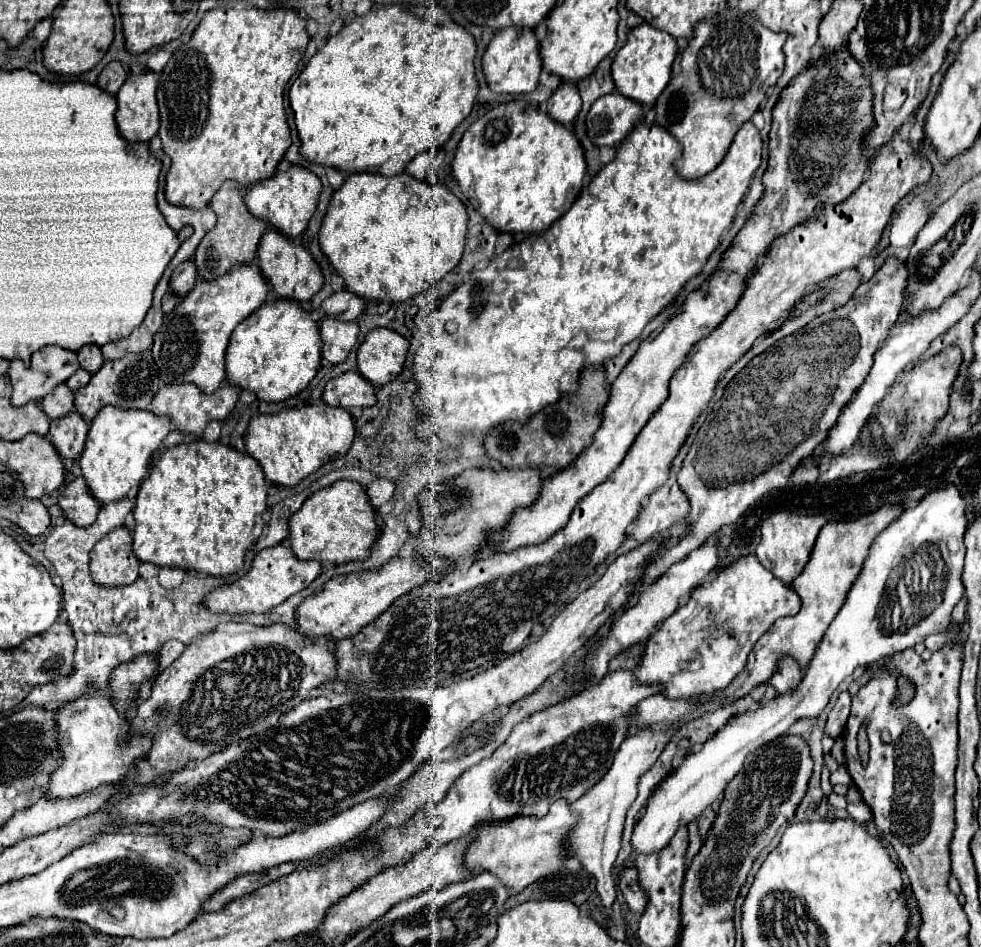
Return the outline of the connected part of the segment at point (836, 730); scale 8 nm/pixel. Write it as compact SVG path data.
M844 691L844 693L840 693L834 709L828 713L826 735L838 737L844 731L844 727L846 727L848 715L850 715L850 695L848 695L848 691Z

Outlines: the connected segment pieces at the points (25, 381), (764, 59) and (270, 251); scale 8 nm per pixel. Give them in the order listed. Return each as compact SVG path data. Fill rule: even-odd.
M48 347L48 359L44 367L32 363L26 367L22 361L12 361L8 377L12 381L12 405L26 405L28 401L40 401L48 395L58 383L68 381L78 369L76 351L66 351L60 347Z
M724 7L716 17L694 27L694 37L688 41L686 49L678 51L678 57L674 59L670 83L656 99L658 127L670 131L672 137L682 145L682 157L674 163L674 169L682 179L696 181L720 165L740 125L758 111L768 87L776 85L778 77L782 75L784 43L786 33L774 33L760 25L752 13L742 13L730 7Z
M268 227L268 231L264 233L264 237L258 245L258 257L256 259L258 259L258 267L260 267L262 275L268 279L268 283L274 289L274 297L296 299L300 303L306 303L324 285L322 269L320 269L318 261L314 259L314 255L310 253L310 249L304 247L302 243L296 243L294 239L286 237L284 233L280 233L274 227Z

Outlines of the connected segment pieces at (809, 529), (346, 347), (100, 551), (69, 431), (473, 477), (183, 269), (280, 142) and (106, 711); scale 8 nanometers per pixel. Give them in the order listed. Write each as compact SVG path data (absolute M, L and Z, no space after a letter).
M788 511L772 513L760 527L762 539L756 549L758 561L766 569L770 569L786 587L792 587L794 579L806 567L806 561L810 561L810 551L814 547L814 539L826 523L828 521L822 515L798 515L798 513L788 513Z
M324 317L320 323L320 329L322 329L322 339L324 339L322 357L332 365L342 363L358 341L358 331L360 331L358 323L338 321L336 317Z
M124 525L102 537L90 557L92 577L102 585L128 585L138 579L140 561L132 553L132 535Z
M78 411L50 421L50 439L64 459L80 457L88 433L88 423Z
M468 469L446 487L422 491L418 495L418 507L424 519L424 527L414 537L418 545L414 555L444 555L448 559L454 559L458 569L466 569L474 563L476 551L484 545L484 535L488 535L492 529L502 527L516 507L528 507L538 497L538 491L538 469Z
M194 259L184 261L182 265L178 265L178 269L174 269L172 277L170 277L170 289L184 297L196 283L196 273L194 273Z
M228 1L224 7L212 9L202 17L202 21L196 27L196 31L192 33L190 41L186 45L182 45L180 49L176 49L174 55L170 57L170 61L166 63L162 77L160 77L158 93L156 93L158 105L160 105L160 131L158 131L158 135L162 139L164 151L172 159L172 165L168 169L168 175L166 175L166 199L172 205L186 205L192 209L200 209L202 205L210 203L212 195L220 189L220 185L226 179L238 181L240 187L248 187L248 185L254 185L262 179L272 177L274 169L278 167L286 149L292 143L290 127L288 127L288 119L286 119L286 111L284 111L284 87L290 81L290 77L296 73L298 61L302 59L308 41L310 41L310 35L306 31L306 19L298 17L298 13L294 13L292 9L258 9L258 7L250 7L248 3L242 3L242 1Z
M88 691L86 695L62 705L58 711L58 743L62 749L62 763L50 777L50 789L46 797L66 799L92 791L104 783L120 781L138 757L144 757L150 749L150 739L134 737L130 733L130 721L122 719L106 695Z

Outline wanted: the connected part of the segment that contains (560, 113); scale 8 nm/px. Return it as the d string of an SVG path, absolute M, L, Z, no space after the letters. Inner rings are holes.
M562 83L546 103L546 111L562 125L570 125L582 109L580 93L574 83Z

